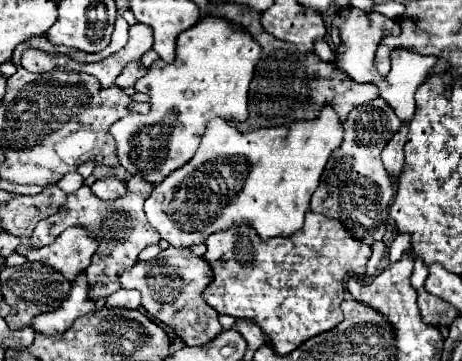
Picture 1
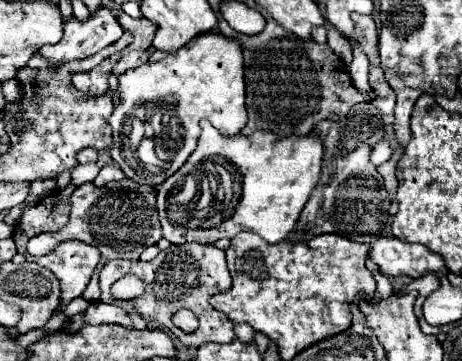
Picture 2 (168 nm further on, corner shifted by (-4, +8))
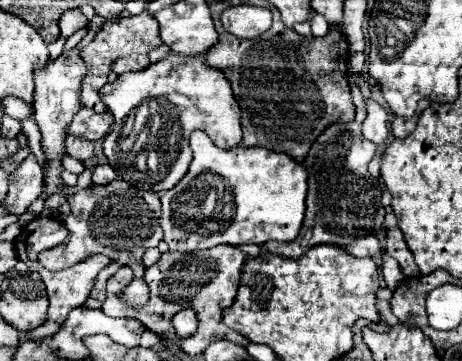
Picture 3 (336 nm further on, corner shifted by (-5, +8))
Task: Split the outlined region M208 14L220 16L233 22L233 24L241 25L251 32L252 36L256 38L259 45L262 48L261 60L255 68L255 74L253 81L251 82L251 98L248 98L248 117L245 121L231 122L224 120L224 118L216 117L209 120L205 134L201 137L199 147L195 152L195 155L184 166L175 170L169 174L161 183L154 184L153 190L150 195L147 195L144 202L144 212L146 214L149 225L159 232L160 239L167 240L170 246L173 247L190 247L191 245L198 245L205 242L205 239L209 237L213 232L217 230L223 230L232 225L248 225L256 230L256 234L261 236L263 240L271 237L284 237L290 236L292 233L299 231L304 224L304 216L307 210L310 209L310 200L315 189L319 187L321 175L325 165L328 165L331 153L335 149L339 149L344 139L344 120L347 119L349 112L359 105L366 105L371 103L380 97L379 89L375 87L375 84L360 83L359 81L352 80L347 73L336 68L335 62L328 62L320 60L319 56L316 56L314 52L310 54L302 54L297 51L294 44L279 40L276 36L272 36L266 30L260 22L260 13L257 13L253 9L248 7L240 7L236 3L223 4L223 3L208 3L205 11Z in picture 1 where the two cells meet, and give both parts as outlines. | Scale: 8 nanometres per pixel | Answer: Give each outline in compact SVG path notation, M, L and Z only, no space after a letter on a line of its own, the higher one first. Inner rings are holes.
M208 3L205 11L241 25L251 32L262 48L261 60L255 68L251 82L251 98L248 98L248 117L245 121L231 122L240 132L257 128L275 127L289 124L295 120L314 119L324 104L331 104L341 121L347 119L349 112L359 105L366 105L380 97L375 84L352 80L347 73L336 68L335 62L320 60L314 52L302 54L294 44L272 36L260 22L260 13L236 3Z
M324 104L314 119L295 120L249 132L240 132L229 122L220 117L209 120L193 158L171 172L161 183L154 184L151 194L145 199L144 212L149 225L170 246L202 244L213 232L232 225L251 226L263 240L290 236L299 231L310 209L312 194L319 187L325 165L328 165L331 153L339 149L344 139L344 121L340 120L331 104Z

